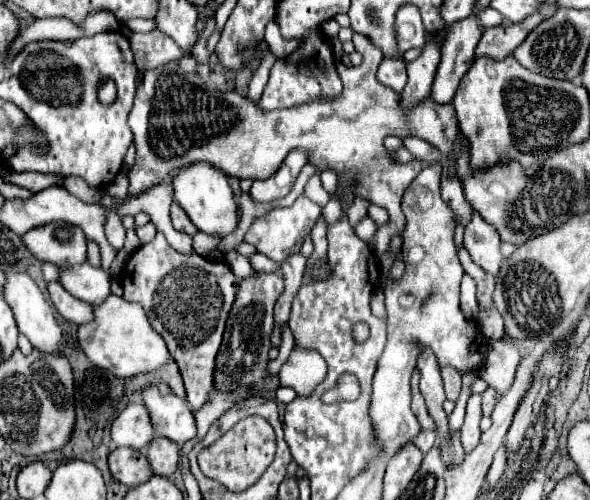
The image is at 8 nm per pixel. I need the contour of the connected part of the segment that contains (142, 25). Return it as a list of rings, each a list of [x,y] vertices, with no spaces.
[[[131,19],[124,23],[132,32],[153,31],[153,19]]]

